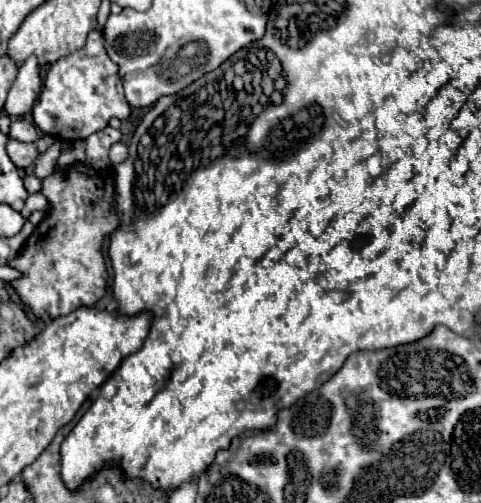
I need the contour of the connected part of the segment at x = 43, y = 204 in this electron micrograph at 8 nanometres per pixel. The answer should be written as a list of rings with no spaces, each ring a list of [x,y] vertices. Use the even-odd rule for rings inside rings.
[[[35,193],[35,195],[29,195],[29,199],[27,199],[27,203],[25,203],[25,207],[23,207],[23,215],[25,217],[29,217],[29,213],[31,211],[47,211],[49,209],[49,199],[43,195],[43,193]]]

